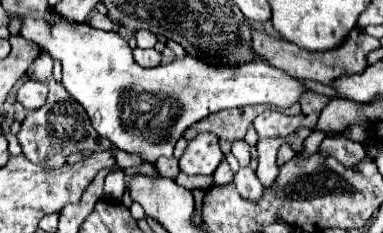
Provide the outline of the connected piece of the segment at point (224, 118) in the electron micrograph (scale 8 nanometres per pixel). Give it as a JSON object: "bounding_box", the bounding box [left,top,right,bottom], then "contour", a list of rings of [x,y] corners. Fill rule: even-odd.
{"bounding_box":[184,106,258,154],"contour":[[[258,106],[220,110],[220,112],[212,114],[212,116],[206,116],[204,120],[192,124],[192,128],[188,128],[188,132],[184,132],[184,138],[192,140],[194,134],[212,132],[214,136],[218,136],[222,152],[228,154],[230,146],[232,146],[232,140],[244,138],[246,128],[254,122],[256,116],[258,116]]]}

